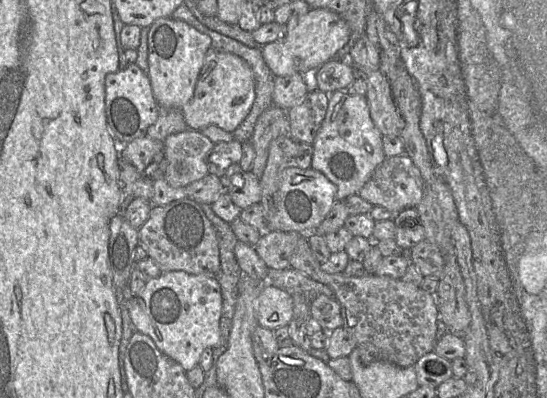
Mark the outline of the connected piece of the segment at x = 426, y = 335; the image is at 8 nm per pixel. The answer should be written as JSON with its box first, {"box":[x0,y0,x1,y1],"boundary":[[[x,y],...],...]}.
{"box":[290,236,439,367],"boundary":[[[301,236],[290,260],[291,267],[327,285],[341,307],[343,327],[355,338],[363,363],[385,361],[400,367],[415,366],[425,354],[434,351],[439,310],[436,298],[420,287],[387,276],[361,277],[330,274],[322,270],[306,236]]]}

